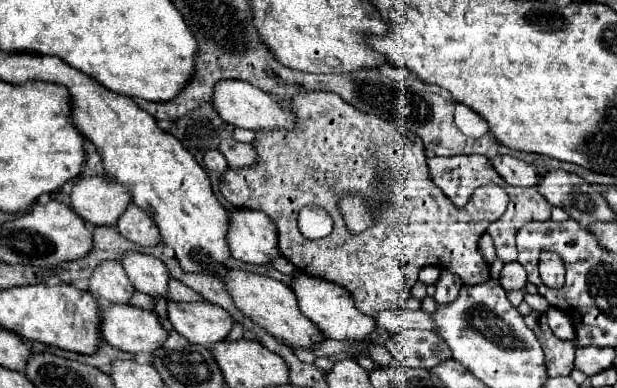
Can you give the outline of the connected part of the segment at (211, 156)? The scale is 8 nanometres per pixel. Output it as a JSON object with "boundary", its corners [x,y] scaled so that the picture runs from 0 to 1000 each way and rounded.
{"boundary":[[[337,387],[334,392],[334,402],[331,402],[334,412],[334,428],[340,433],[340,438],[347,438],[347,443],[353,443],[353,448],[360,448],[366,433],[370,433],[370,418],[366,418],[366,407],[353,392],[353,387]]]}

